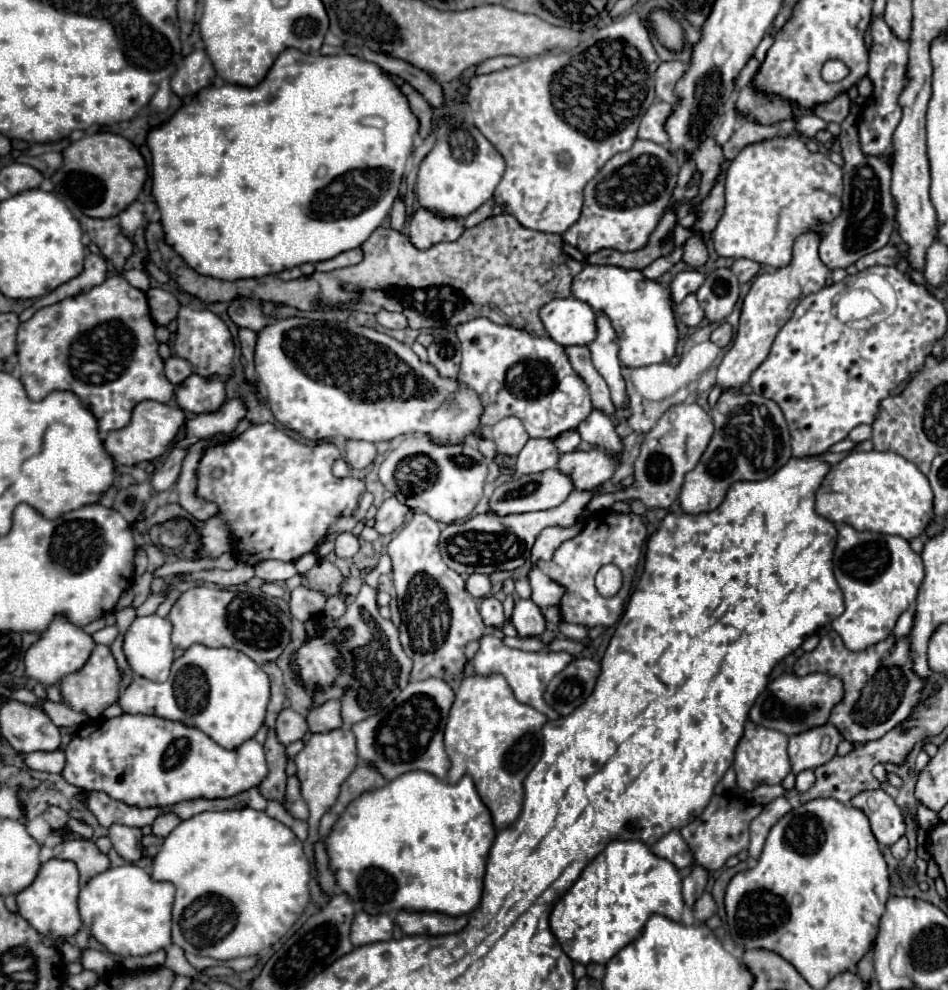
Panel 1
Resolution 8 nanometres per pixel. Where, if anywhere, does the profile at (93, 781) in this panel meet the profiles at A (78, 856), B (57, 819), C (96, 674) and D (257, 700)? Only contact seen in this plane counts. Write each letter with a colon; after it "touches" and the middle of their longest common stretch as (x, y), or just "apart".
A: apart
B: apart
C: touches (96, 718)
D: touches (191, 726)

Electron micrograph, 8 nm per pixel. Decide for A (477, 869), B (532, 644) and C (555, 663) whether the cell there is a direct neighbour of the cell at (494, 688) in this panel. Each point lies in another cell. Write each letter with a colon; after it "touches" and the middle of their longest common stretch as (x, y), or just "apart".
A: touches (479, 796)
B: apart
C: touches (512, 691)

